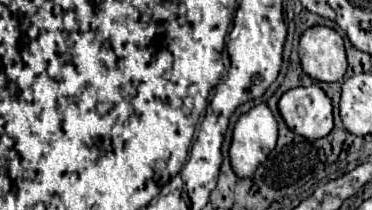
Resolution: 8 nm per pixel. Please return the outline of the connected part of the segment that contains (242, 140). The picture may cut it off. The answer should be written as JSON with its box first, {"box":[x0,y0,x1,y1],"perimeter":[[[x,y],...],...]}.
{"box":[230,104,276,178],"perimeter":[[[258,104],[238,118],[230,144],[230,164],[238,178],[254,174],[274,150],[276,136],[276,118],[266,104]]]}

